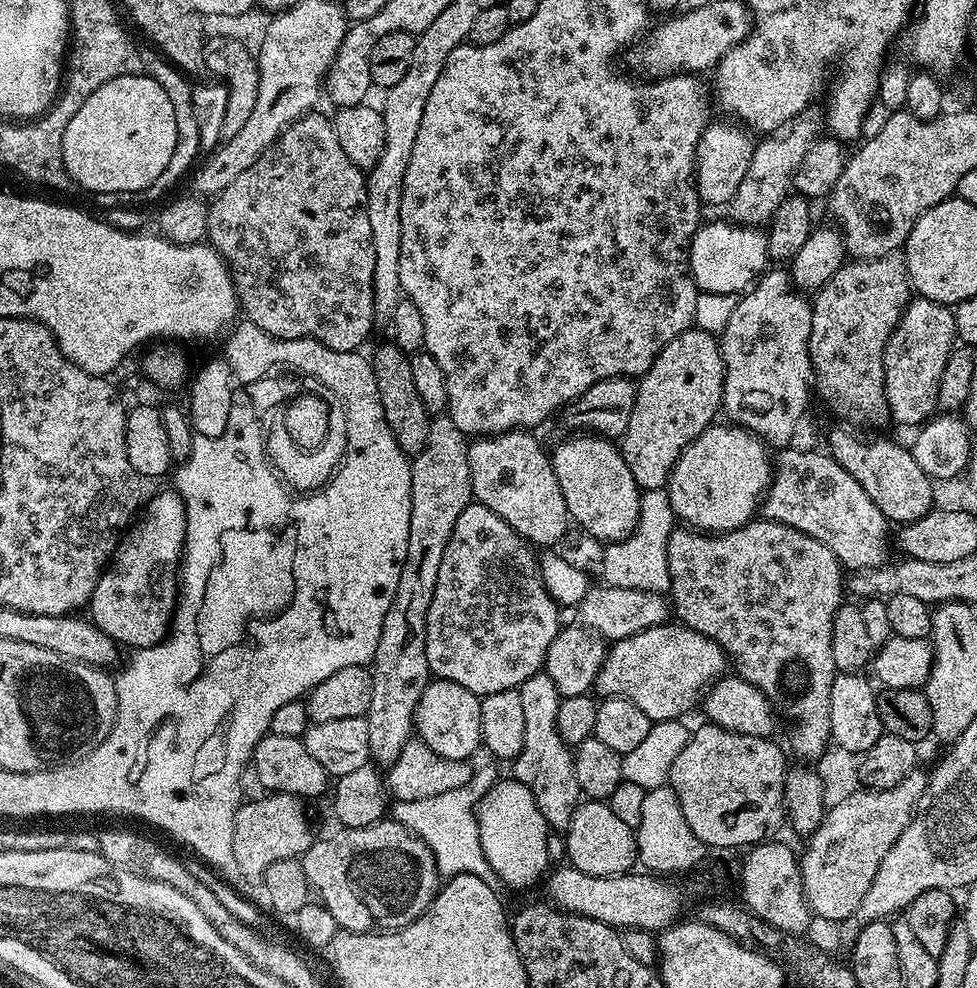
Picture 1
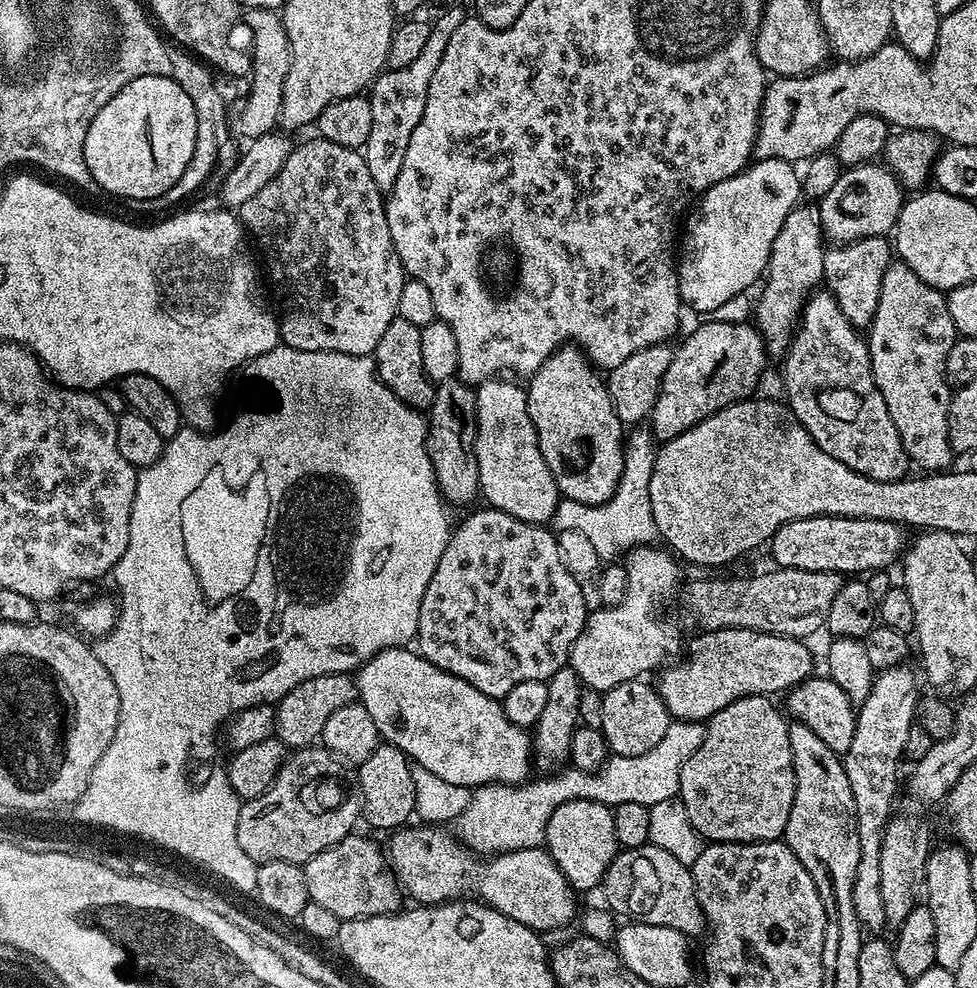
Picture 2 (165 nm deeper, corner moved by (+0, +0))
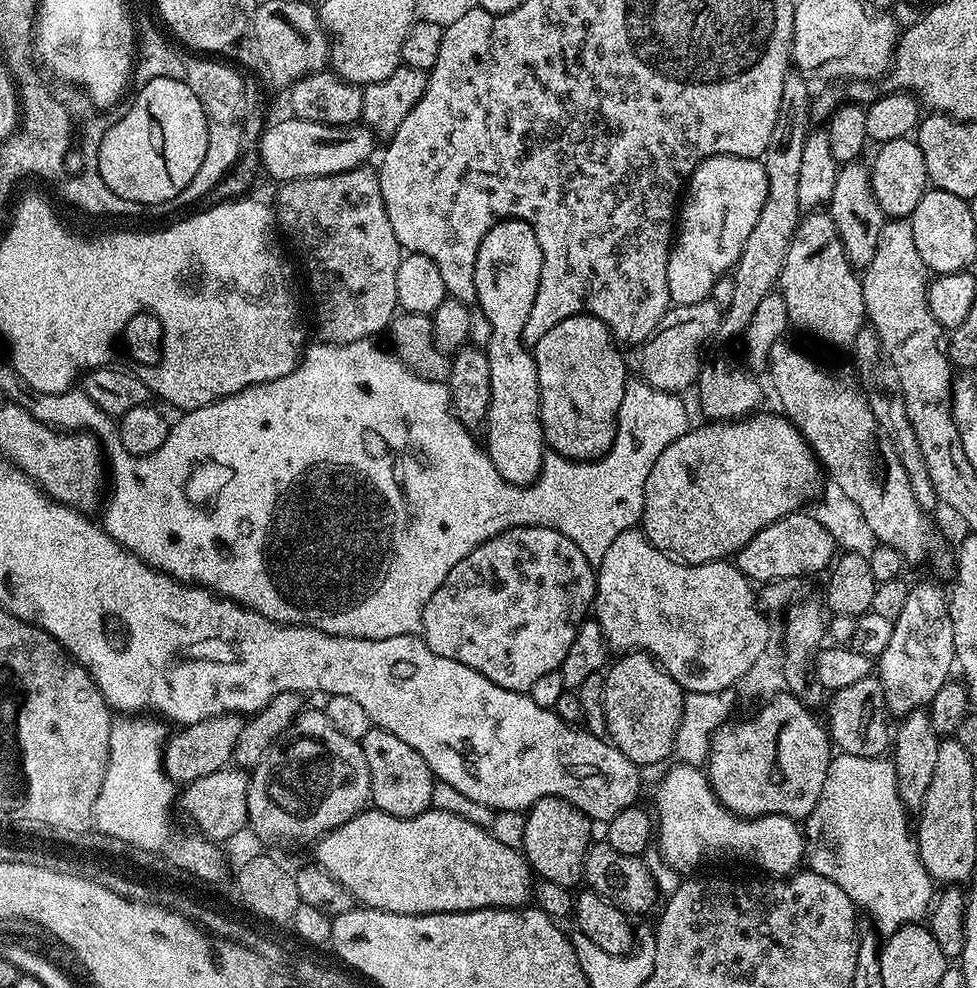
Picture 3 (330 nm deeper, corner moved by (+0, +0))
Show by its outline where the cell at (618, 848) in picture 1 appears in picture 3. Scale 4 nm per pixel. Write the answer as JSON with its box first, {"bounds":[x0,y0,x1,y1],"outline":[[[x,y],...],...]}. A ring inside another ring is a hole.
{"bounds":[522,796,593,890],"outline":[[[547,796],[527,809],[524,817],[524,847],[522,849],[528,867],[541,880],[558,882],[572,890],[581,883],[584,874],[584,859],[593,843],[593,821],[584,812],[578,811],[573,804]]]}

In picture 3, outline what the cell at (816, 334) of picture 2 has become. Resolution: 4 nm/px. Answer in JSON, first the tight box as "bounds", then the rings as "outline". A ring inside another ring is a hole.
{"bounds":[778,211,866,346],"outline":[[[809,211],[796,227],[778,291],[786,302],[788,323],[793,329],[801,328],[812,336],[825,336],[832,344],[848,346],[858,330],[866,326],[861,277],[846,258],[838,230],[827,211]]]}

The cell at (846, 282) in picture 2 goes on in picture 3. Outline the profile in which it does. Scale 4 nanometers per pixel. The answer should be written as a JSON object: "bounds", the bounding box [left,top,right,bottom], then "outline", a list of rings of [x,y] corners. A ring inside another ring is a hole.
{"bounds":[826,162,886,268],"outline":[[[853,162],[843,165],[837,171],[834,194],[826,205],[826,211],[832,217],[838,230],[838,238],[846,250],[846,258],[852,263],[853,268],[867,268],[870,258],[874,258],[874,250],[878,250],[878,238],[882,234],[882,226],[886,219],[872,193],[872,174],[867,163]]]}

